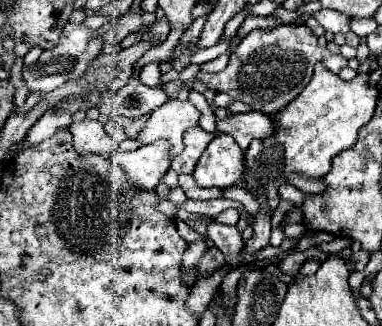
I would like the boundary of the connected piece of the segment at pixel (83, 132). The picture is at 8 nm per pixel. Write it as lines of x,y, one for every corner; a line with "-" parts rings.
82,120
80,124
72,124
70,132
74,136
74,150
78,154
108,154
114,150
116,142
104,132
102,122
98,120

